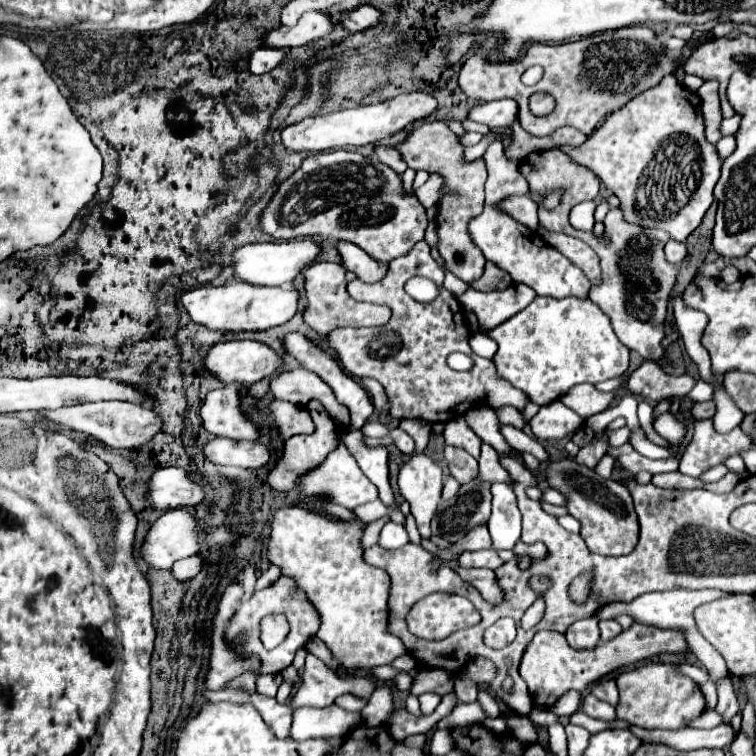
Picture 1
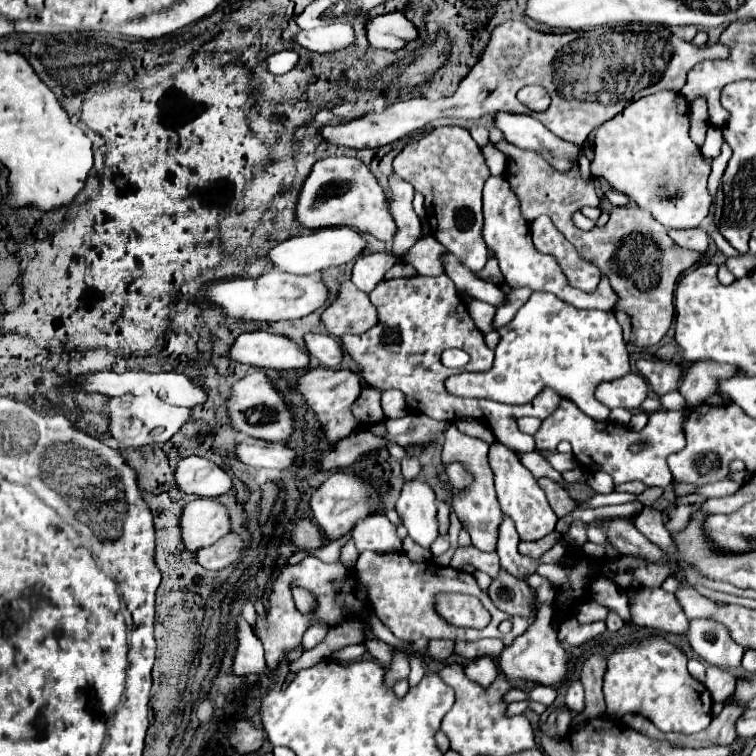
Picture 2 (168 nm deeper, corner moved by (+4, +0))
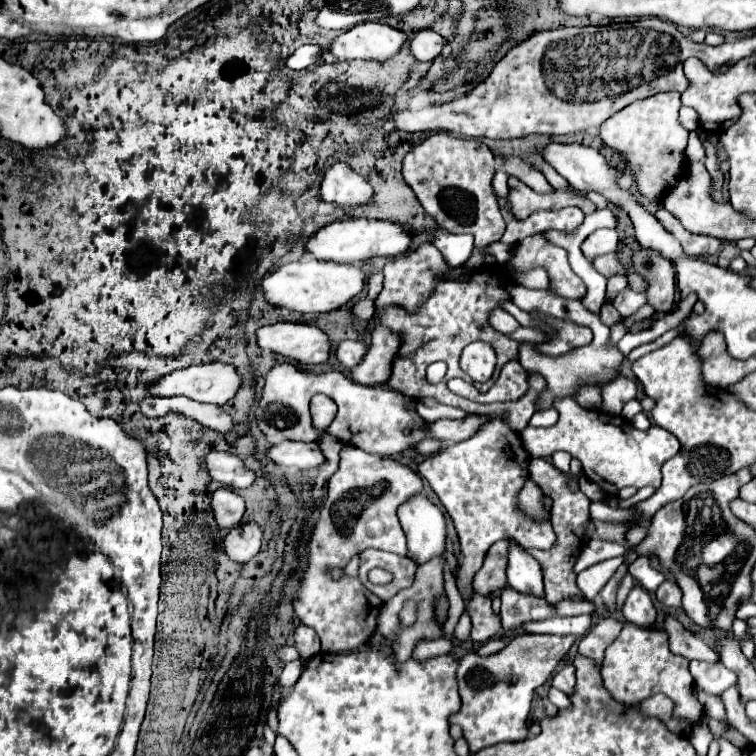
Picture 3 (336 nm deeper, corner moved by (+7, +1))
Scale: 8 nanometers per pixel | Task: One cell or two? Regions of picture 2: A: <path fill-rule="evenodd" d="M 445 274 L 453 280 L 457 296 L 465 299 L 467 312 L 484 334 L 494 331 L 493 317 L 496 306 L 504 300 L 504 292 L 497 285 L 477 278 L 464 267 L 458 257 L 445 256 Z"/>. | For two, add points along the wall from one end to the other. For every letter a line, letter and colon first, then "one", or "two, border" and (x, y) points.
A: two, border (466, 299), (478, 299), (495, 306)

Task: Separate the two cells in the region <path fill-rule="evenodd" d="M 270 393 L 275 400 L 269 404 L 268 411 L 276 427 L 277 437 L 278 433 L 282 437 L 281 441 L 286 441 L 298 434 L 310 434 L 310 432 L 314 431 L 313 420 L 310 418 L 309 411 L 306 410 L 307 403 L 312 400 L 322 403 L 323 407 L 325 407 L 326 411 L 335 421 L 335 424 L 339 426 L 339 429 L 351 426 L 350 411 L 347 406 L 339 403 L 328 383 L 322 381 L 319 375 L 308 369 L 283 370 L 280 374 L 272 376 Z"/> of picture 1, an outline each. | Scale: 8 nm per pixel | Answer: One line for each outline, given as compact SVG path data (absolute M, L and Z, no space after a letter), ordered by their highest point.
M308 369L283 370L280 374L272 376L270 393L275 400L289 401L294 405L307 406L309 401L320 401L339 429L351 426L347 406L339 403L328 383Z
M273 400L268 406L276 429L276 435L281 435L281 441L286 441L298 434L310 434L314 431L313 420L306 406L294 405L289 401Z

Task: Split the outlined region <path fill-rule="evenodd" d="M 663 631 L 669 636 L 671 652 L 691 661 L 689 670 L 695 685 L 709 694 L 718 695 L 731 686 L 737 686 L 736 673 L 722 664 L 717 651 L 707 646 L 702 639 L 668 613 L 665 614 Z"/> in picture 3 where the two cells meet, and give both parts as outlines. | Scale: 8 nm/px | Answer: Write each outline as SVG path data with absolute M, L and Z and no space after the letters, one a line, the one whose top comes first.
M665 614L664 629L669 636L671 652L690 661L717 662L719 656L715 649L707 646L702 639L687 630L678 619Z
M719 660L717 662L691 661L689 665L695 685L706 690L709 694L722 694L727 688L737 686L737 675L726 668Z

